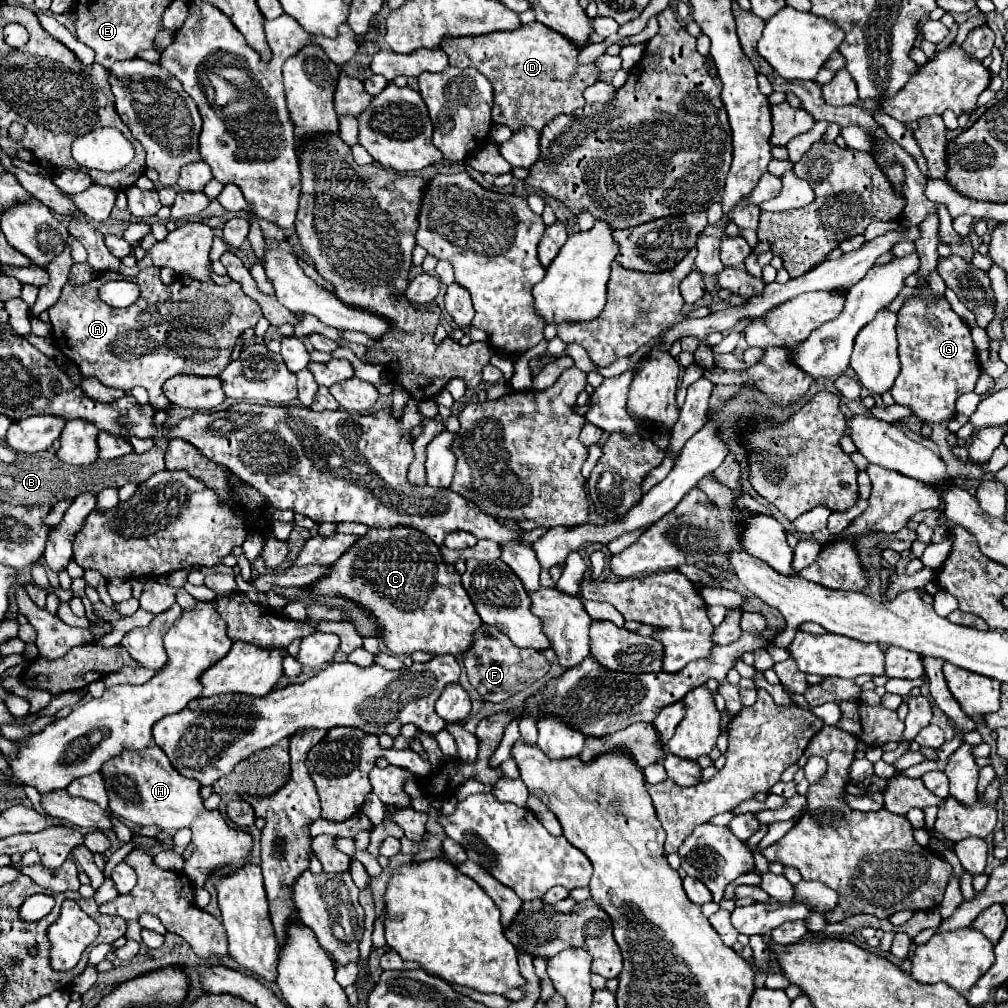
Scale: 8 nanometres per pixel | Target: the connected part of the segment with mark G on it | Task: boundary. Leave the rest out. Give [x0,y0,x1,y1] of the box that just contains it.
[891,286,981,422]

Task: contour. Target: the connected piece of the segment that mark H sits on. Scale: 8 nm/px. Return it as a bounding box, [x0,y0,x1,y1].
[101,746,253,888]

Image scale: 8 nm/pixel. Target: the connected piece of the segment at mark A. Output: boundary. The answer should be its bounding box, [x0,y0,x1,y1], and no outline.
[49,268,261,410]

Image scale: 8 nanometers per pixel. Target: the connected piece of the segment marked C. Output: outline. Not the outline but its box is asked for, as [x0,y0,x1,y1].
[309,526,481,656]

